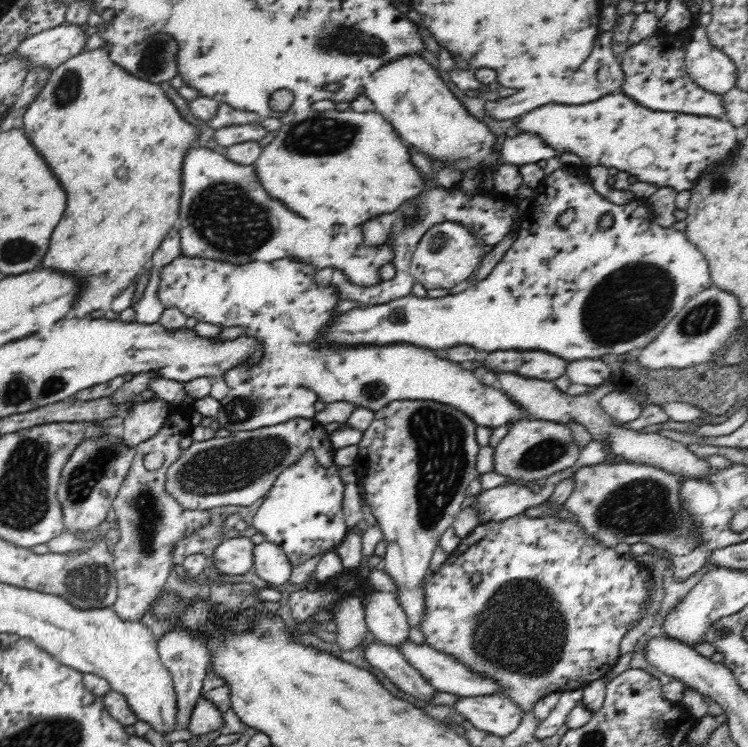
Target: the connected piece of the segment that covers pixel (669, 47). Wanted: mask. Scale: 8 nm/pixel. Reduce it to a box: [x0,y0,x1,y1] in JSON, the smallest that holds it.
[619,31,725,118]

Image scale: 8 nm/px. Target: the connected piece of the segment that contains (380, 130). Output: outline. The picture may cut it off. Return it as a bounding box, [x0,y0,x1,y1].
[253,110,422,254]

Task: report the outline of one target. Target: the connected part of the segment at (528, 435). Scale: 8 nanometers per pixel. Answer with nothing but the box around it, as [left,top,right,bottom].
[492,418,580,483]

